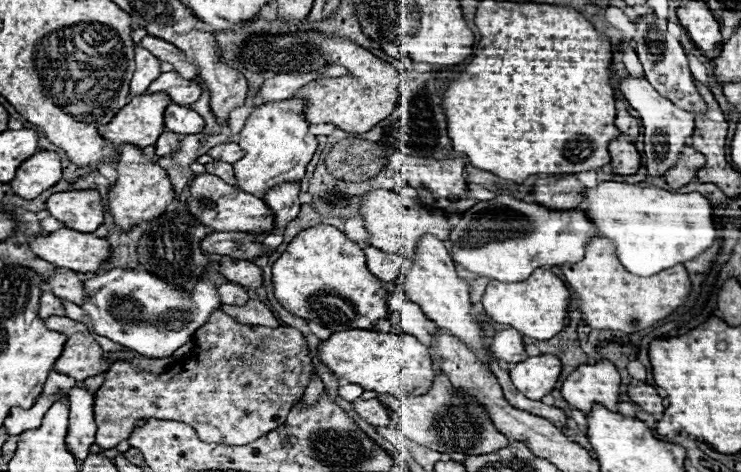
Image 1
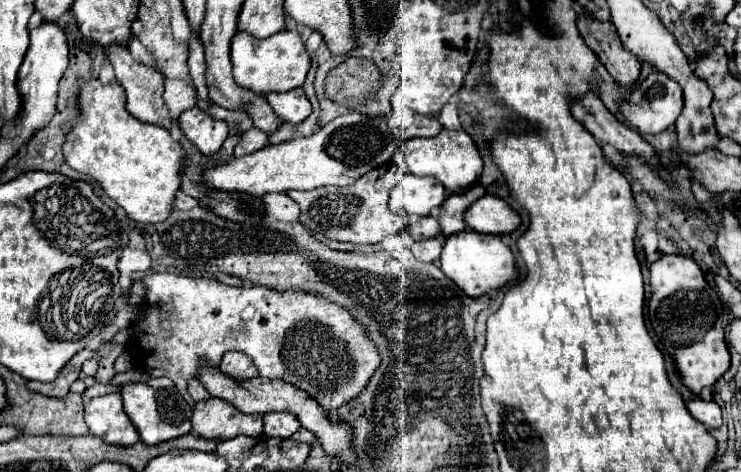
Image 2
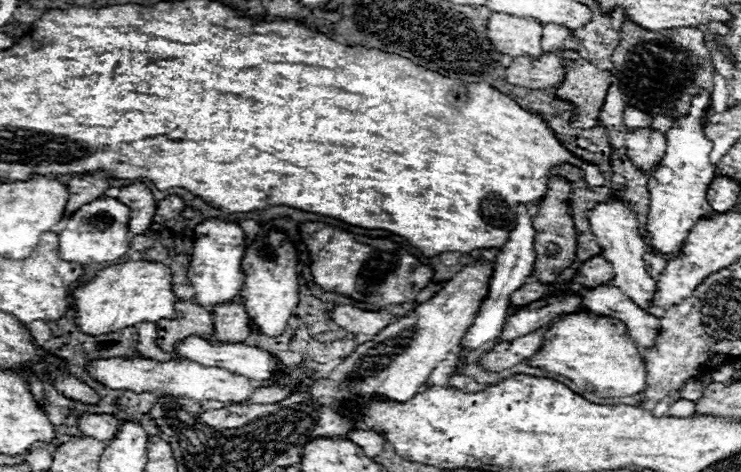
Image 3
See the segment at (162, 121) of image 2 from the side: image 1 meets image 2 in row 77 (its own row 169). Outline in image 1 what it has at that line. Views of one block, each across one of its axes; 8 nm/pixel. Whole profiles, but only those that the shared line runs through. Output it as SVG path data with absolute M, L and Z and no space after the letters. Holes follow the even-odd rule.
M124 144L120 148L116 172L118 172L118 180L108 190L108 202L110 202L110 214L114 218L116 228L120 228L124 232L138 226L140 222L154 220L174 200L174 190L172 190L166 170L156 166L152 160L144 158L142 150L134 148L132 144Z

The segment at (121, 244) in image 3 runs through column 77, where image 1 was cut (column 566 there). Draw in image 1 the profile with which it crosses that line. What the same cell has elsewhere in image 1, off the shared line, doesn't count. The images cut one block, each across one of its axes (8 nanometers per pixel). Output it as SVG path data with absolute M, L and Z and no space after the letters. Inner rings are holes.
M498 196L494 200L484 200L474 204L470 210L464 212L462 220L452 228L450 234L450 252L456 266L470 270L472 274L498 280L504 284L522 282L526 280L536 268L542 266L560 266L560 264L576 264L584 258L584 244L596 236L596 228L588 222L580 206L572 210L548 210L540 204L528 204L510 196Z

